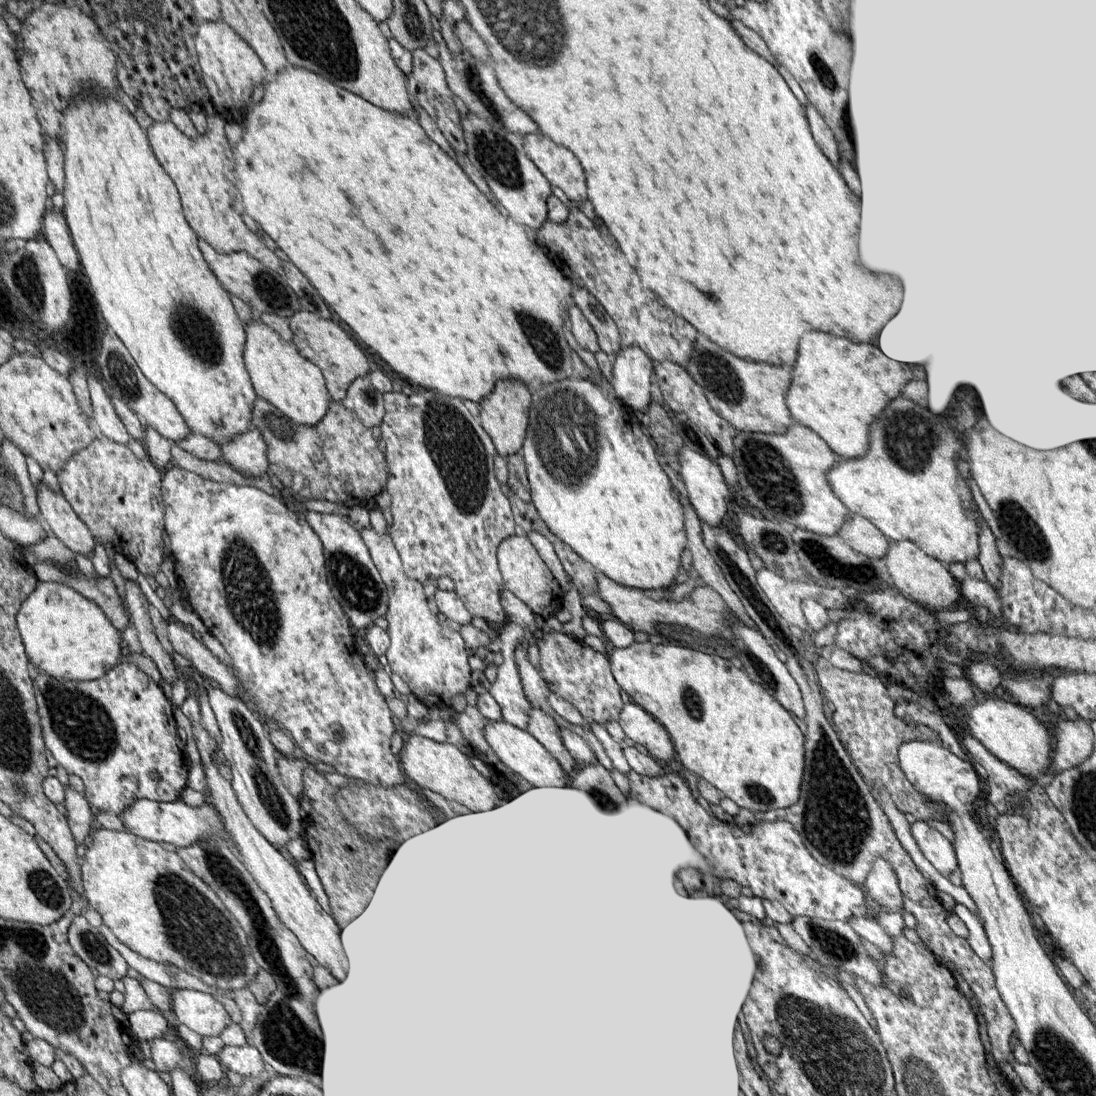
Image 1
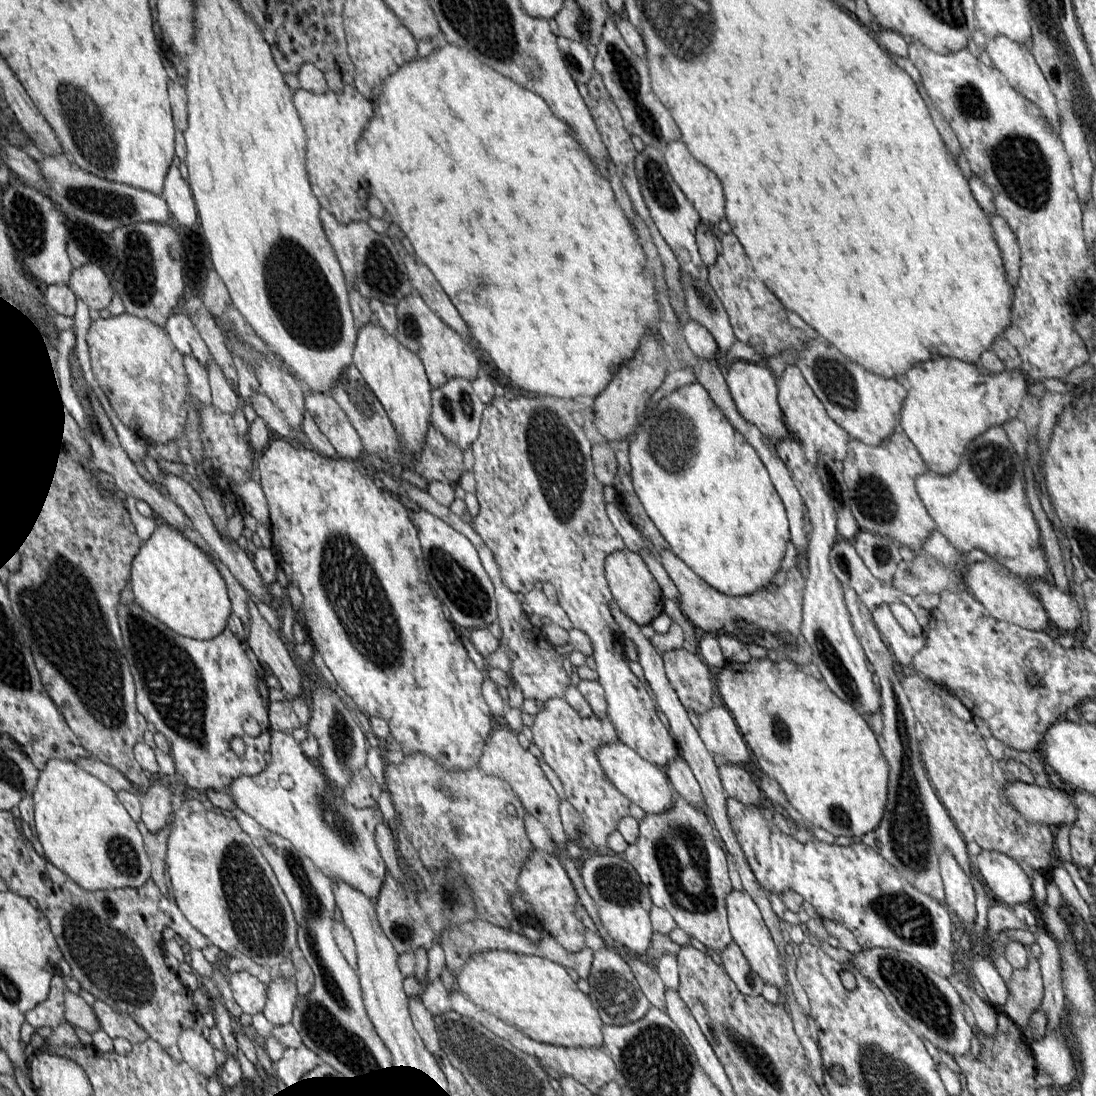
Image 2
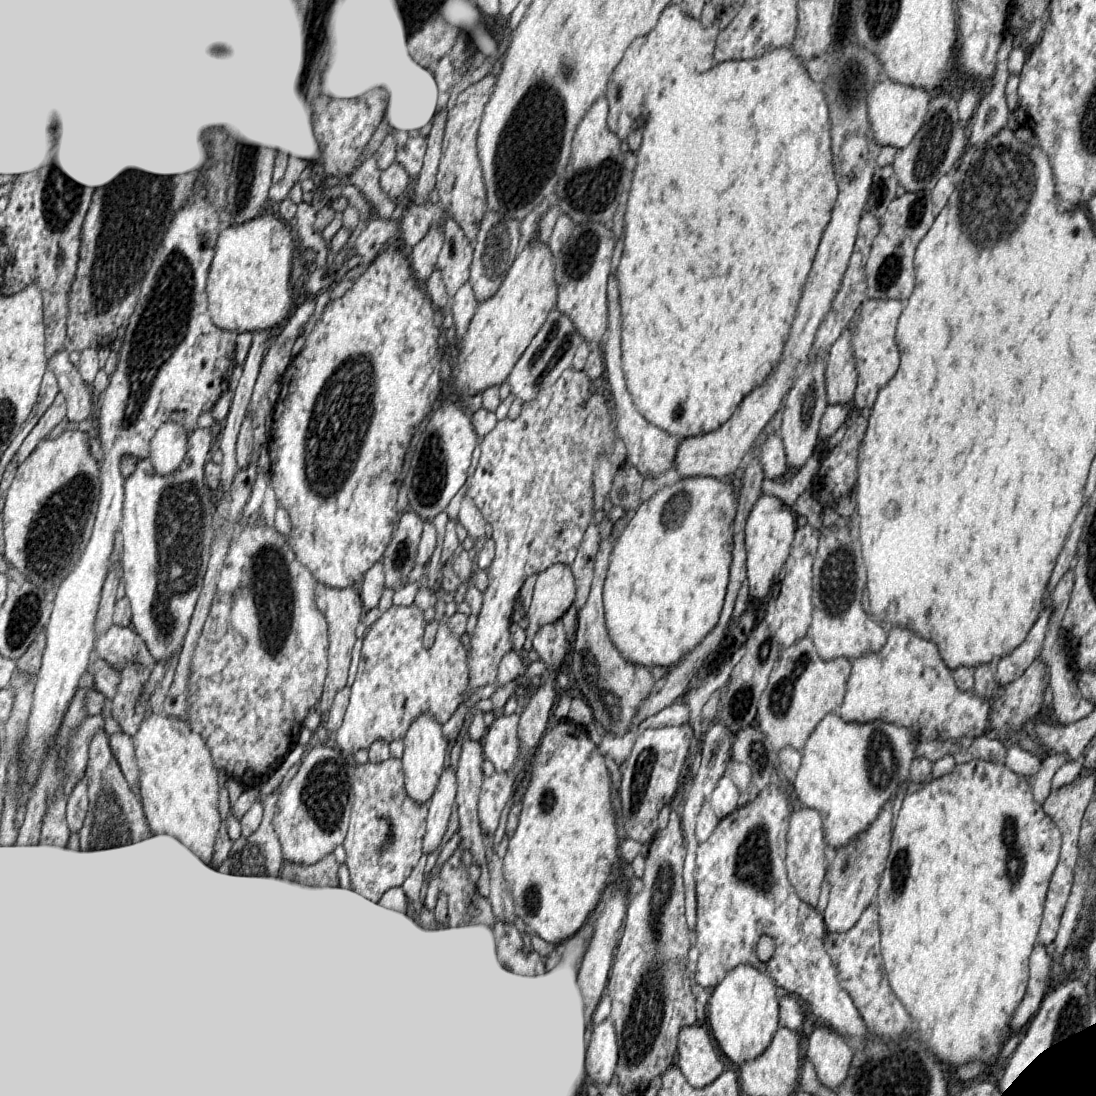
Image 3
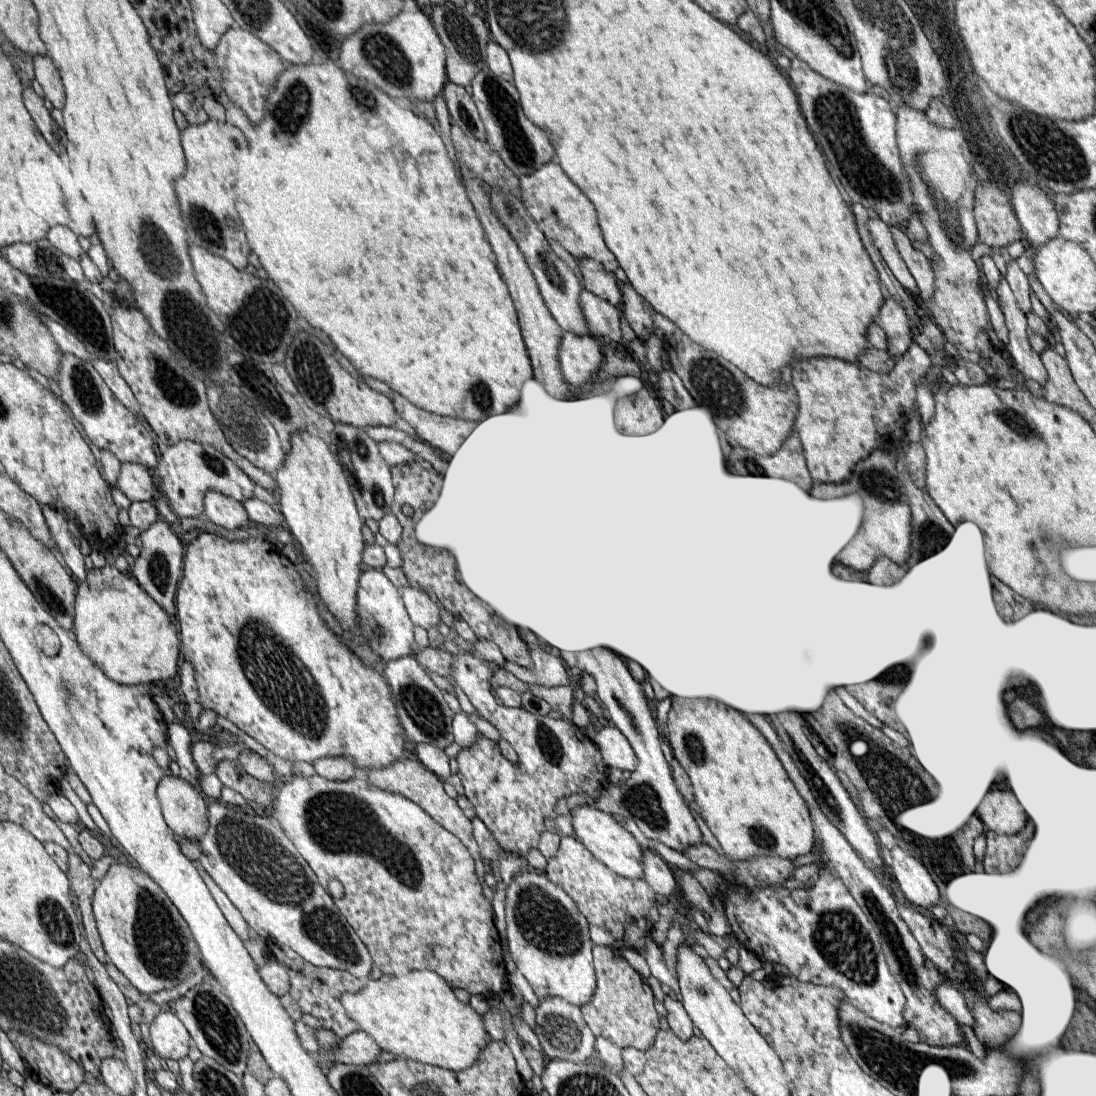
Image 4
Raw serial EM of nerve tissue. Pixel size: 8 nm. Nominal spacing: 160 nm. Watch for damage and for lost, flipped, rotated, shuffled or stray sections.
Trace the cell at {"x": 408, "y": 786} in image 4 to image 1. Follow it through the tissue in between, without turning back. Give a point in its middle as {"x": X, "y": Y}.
{"x": 447, "y": 771}

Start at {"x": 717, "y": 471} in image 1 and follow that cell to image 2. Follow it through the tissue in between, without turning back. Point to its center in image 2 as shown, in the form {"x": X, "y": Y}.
{"x": 826, "y": 624}

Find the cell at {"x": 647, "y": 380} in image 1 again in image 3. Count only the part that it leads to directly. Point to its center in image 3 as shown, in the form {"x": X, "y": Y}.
{"x": 770, "y": 530}

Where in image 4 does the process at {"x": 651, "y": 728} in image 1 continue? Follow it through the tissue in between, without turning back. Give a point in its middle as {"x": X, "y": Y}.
{"x": 614, "y": 746}

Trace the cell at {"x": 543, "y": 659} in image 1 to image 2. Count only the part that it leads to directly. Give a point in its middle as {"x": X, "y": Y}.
{"x": 689, "y": 677}

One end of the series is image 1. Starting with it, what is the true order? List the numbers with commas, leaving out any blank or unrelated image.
1, 2, 3, 4

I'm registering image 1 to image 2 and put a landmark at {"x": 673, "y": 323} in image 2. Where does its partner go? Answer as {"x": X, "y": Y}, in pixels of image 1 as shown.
{"x": 541, "y": 309}

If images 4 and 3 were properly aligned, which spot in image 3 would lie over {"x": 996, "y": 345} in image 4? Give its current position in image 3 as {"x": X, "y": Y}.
{"x": 1053, "y": 740}

